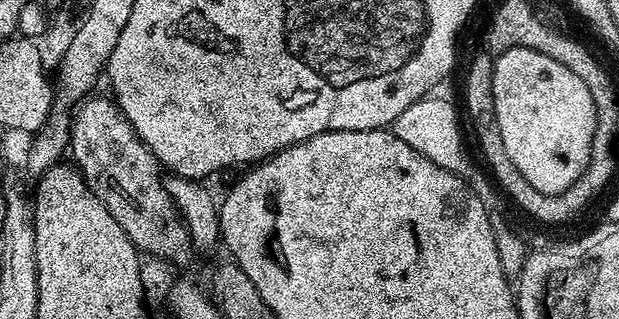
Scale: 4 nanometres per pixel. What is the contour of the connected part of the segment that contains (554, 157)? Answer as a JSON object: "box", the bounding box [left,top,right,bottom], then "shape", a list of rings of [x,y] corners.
{"box":[492,48,594,195],"shape":[[[509,48],[493,59],[492,69],[496,72],[496,106],[507,154],[535,190],[561,195],[590,162],[594,99],[582,78],[538,50]]]}

